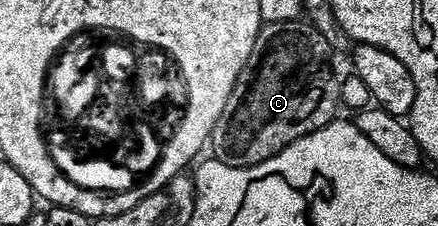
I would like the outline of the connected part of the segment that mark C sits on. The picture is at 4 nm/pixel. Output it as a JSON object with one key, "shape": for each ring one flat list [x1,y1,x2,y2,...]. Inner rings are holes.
{"shape":[[310,21,302,22,266,23,256,37,252,57,248,57,248,65,244,65,236,81,236,89,232,89,232,97,228,97,228,105,224,105,224,113,220,113,220,121,216,121,212,136,213,158,219,159,224,165,260,165,288,149,288,145,324,129,339,118,342,88,339,76,334,76,334,67,330,64,332,52,314,25]]}

